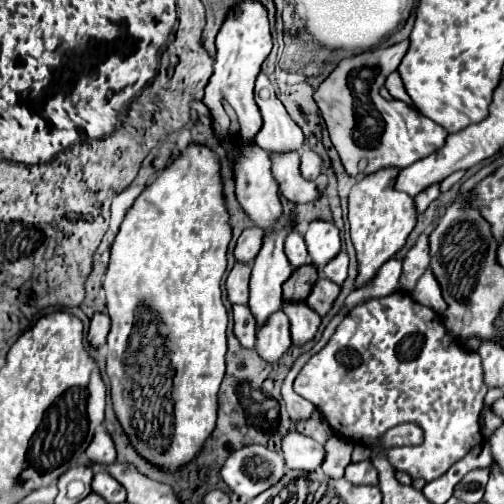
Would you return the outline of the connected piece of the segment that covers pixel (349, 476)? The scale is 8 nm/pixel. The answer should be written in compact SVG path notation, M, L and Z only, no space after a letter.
M369 460L365 462L357 462L357 464L347 464L345 466L345 480L349 480L351 484L371 484L377 486L379 484L379 474L373 468L373 464Z

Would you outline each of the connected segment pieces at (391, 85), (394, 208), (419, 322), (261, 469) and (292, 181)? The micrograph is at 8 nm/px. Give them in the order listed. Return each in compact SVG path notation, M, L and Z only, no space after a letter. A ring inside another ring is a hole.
M393 72L393 74L387 78L385 86L389 88L389 92L391 92L393 98L397 98L397 100L405 100L407 104L411 104L411 102L409 102L409 96L407 96L403 84L401 84L401 76L399 76L399 72Z
M383 168L381 172L373 172L355 182L349 194L349 226L351 226L351 242L357 250L359 260L359 276L357 286L369 282L377 268L387 262L395 252L401 250L407 236L415 228L417 210L413 208L413 198L405 196L405 192L397 192L393 188L393 180L397 180L399 168Z
M395 292L391 296L355 306L335 328L331 340L301 368L293 382L293 390L325 416L337 436L353 444L379 446L379 438L389 428L403 422L423 426L425 442L421 446L385 448L383 454L395 470L403 470L411 478L423 478L425 482L443 476L457 460L483 444L479 414L483 410L487 388L483 384L479 354L463 350L445 330L437 312L415 304L405 292Z
M251 444L227 458L221 476L237 496L253 500L285 476L285 460L281 460L281 454L265 446Z
M271 152L269 158L273 160L273 176L279 184L279 190L289 202L313 202L321 198L317 184L301 178L297 152L291 152L289 156L277 156Z

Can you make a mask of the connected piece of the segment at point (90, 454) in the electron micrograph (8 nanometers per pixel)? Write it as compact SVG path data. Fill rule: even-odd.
M103 426L97 428L85 454L87 454L87 460L93 460L93 464L97 464L97 466L109 466L115 462L115 446Z

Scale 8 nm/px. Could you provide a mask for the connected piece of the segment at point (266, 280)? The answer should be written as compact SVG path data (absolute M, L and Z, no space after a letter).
M279 228L275 230L273 234L265 236L263 240L263 246L261 246L261 252L257 254L255 262L253 262L253 272L251 272L251 282L249 282L249 310L253 312L255 320L257 320L257 328L261 328L261 324L265 324L265 320L281 310L281 304L283 304L283 298L281 298L281 286L283 282L291 276L293 268L289 266L285 254L283 254L283 242L285 242L285 236L287 236L289 230L285 228Z

